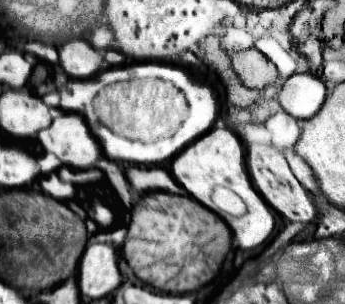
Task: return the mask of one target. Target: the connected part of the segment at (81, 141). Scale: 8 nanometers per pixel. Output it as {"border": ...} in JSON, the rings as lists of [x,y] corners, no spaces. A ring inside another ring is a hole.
{"border":[[[59,113],[51,127],[43,129],[39,143],[45,151],[55,153],[63,165],[75,169],[91,169],[99,165],[99,157],[105,157],[99,141],[91,135],[83,117],[77,113]]]}

